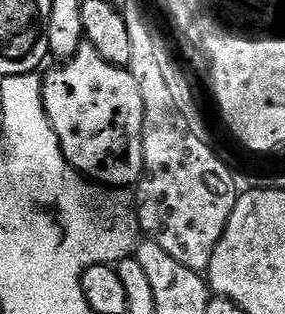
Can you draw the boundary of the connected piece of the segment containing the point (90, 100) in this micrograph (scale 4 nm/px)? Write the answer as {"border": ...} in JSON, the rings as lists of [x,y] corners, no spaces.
{"border":[[[83,41],[76,54],[65,59],[59,66],[62,66],[59,70],[54,70],[47,78],[41,79],[42,103],[44,112],[60,140],[64,156],[79,174],[103,187],[133,187],[146,168],[142,147],[144,100],[140,97],[140,84],[130,74],[129,69],[108,64],[108,60],[104,60],[100,52],[96,52],[96,48],[92,48],[92,44],[87,41]]]}

